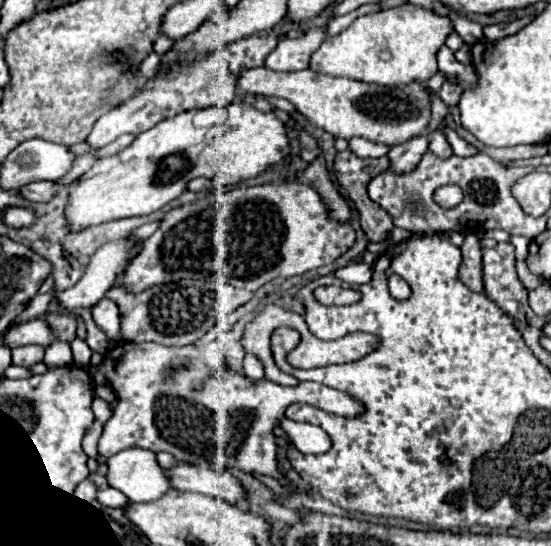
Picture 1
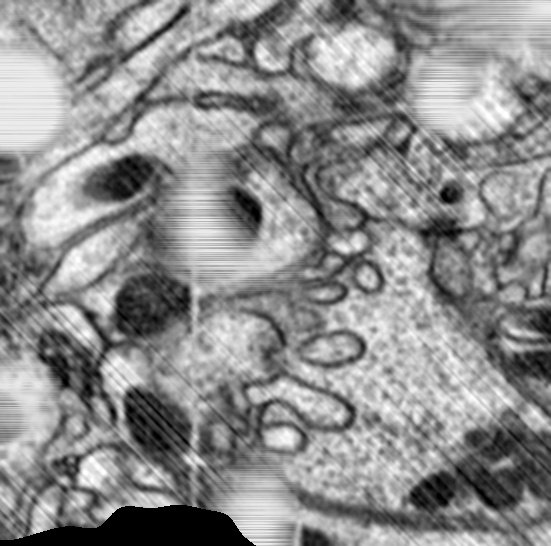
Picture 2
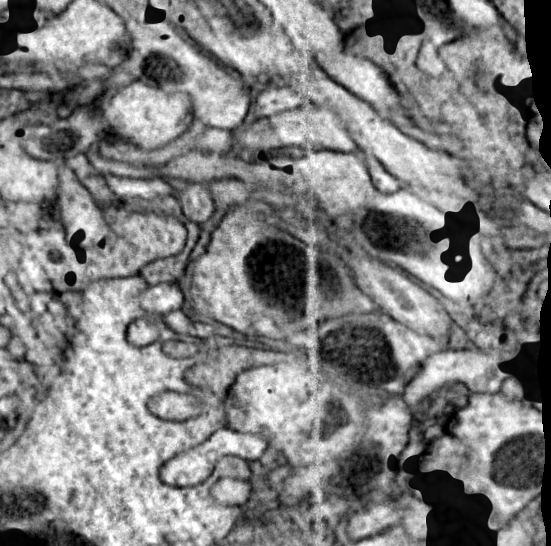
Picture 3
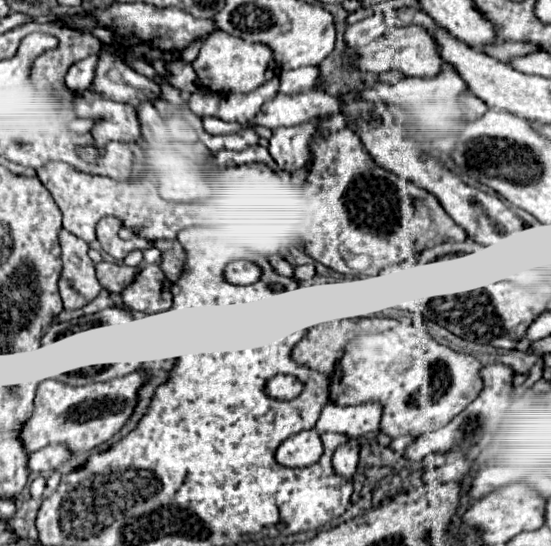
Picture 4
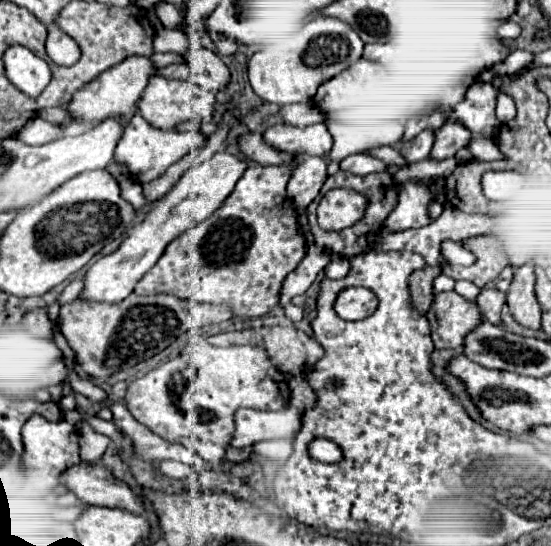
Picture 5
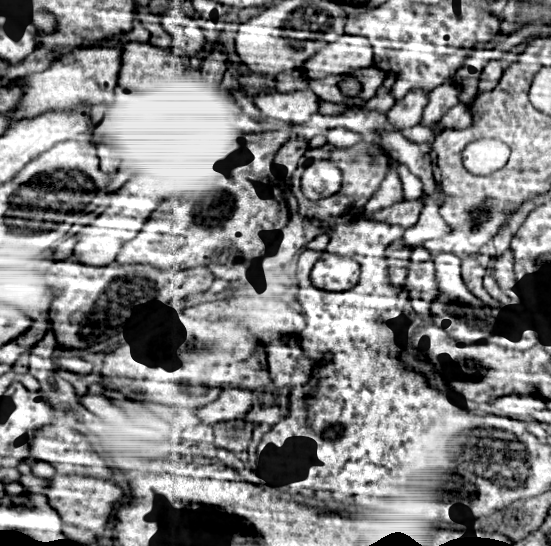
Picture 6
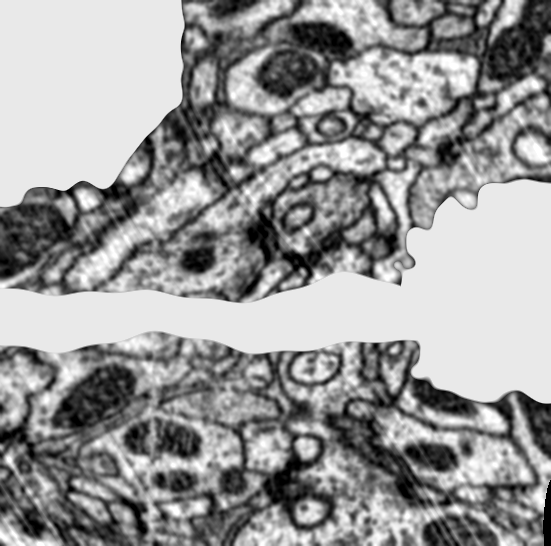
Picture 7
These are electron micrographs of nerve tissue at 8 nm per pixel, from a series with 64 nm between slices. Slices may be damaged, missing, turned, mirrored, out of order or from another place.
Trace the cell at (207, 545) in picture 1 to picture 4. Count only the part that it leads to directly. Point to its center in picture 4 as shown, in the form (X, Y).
(506, 513)

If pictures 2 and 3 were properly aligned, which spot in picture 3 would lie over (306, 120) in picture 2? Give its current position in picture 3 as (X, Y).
(195, 176)

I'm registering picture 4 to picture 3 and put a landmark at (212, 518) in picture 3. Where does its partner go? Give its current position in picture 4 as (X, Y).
(327, 498)

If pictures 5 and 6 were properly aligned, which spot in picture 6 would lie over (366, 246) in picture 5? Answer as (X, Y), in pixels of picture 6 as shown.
(348, 218)

